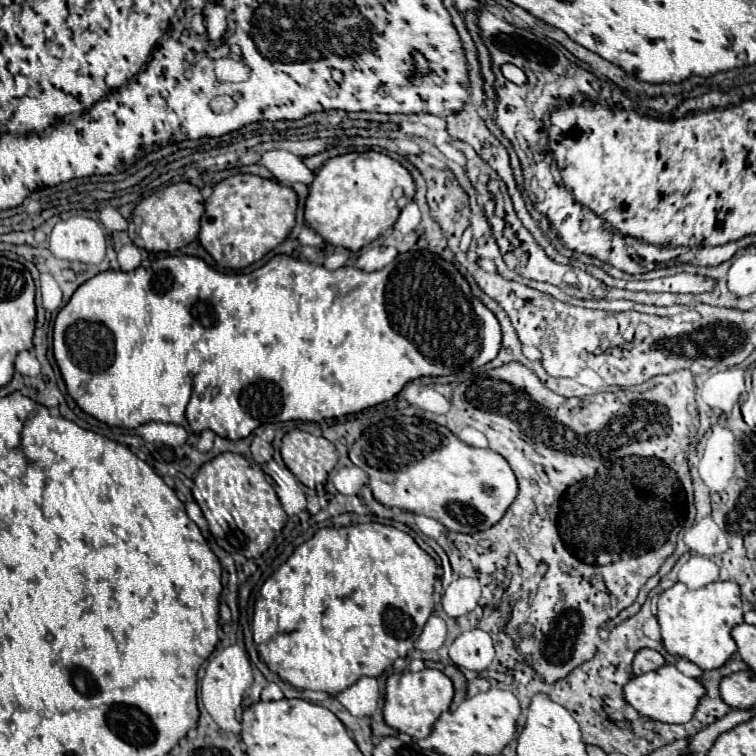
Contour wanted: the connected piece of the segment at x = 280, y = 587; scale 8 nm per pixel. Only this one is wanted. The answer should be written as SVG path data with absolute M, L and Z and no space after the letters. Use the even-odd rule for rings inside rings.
M371 522L371 524L353 524L353 526L345 526L345 528L321 528L311 540L297 546L295 552L287 558L287 562L283 562L279 566L279 570L273 572L267 578L267 582L263 584L263 588L259 592L259 600L255 602L255 616L253 616L255 646L257 646L263 662L267 664L267 668L271 672L275 672L281 680L289 682L291 686L295 686L299 690L321 690L321 692L327 692L333 696L333 694L349 688L351 684L355 684L361 676L383 674L397 658L407 656L407 652L413 648L413 642L421 634L427 618L433 614L435 570L437 570L435 560L425 550L421 550L409 534L405 534L393 526Z

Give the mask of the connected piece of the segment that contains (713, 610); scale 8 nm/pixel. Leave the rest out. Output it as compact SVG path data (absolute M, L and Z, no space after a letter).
M677 582L659 596L657 620L669 654L689 660L701 670L721 668L737 650L731 638L731 628L743 622L739 586L735 582L713 582L699 590L691 590Z

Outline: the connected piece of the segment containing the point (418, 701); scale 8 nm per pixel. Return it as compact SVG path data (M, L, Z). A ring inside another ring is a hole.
M425 668L421 672L401 672L391 674L385 684L385 704L383 704L383 718L387 726L409 734L411 738L425 738L429 736L435 720L449 710L453 698L453 684L451 680L439 672Z

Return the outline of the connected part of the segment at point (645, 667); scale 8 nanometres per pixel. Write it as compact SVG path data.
M643 648L637 652L635 660L633 660L633 674L639 676L639 674L645 674L645 672L651 672L659 666L663 666L665 660L663 656L657 652L657 650L651 650L651 648Z

